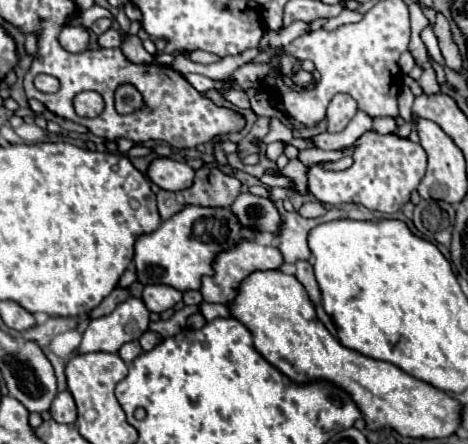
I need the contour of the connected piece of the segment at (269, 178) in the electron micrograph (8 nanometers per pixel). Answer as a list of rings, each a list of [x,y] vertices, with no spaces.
[[[265,174],[263,178],[261,178],[261,184],[265,184],[265,186],[281,186],[281,188],[287,188],[287,190],[291,190],[291,192],[295,192],[295,184],[293,184],[293,180],[289,178],[289,176],[283,176],[283,174]]]

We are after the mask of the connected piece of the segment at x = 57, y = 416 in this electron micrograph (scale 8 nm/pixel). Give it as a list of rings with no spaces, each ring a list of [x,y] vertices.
[[[69,390],[59,392],[49,408],[53,420],[57,422],[65,422],[65,424],[73,424],[77,420],[77,408],[75,408],[75,400],[71,396]]]

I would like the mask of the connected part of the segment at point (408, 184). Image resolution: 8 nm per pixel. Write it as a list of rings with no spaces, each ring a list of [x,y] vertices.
[[[373,130],[365,132],[353,144],[353,166],[347,170],[327,170],[323,164],[313,164],[307,170],[309,192],[323,204],[361,204],[369,210],[379,210],[385,214],[395,214],[403,204],[409,202],[411,192],[417,190],[425,168],[427,154],[421,144],[411,142],[409,138],[401,138],[397,134],[381,136]]]

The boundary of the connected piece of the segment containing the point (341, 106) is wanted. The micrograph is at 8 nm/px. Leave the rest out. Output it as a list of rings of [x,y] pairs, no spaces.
[[[337,94],[327,110],[327,132],[341,132],[357,112],[357,102],[349,94]]]

